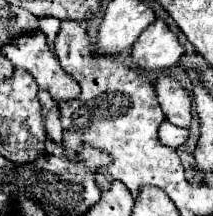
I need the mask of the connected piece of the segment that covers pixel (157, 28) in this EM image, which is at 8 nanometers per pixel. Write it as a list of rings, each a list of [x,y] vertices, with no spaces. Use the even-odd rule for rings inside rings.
[[[155,19],[135,41],[131,59],[145,71],[163,71],[179,63],[185,53],[177,35],[163,19]]]

